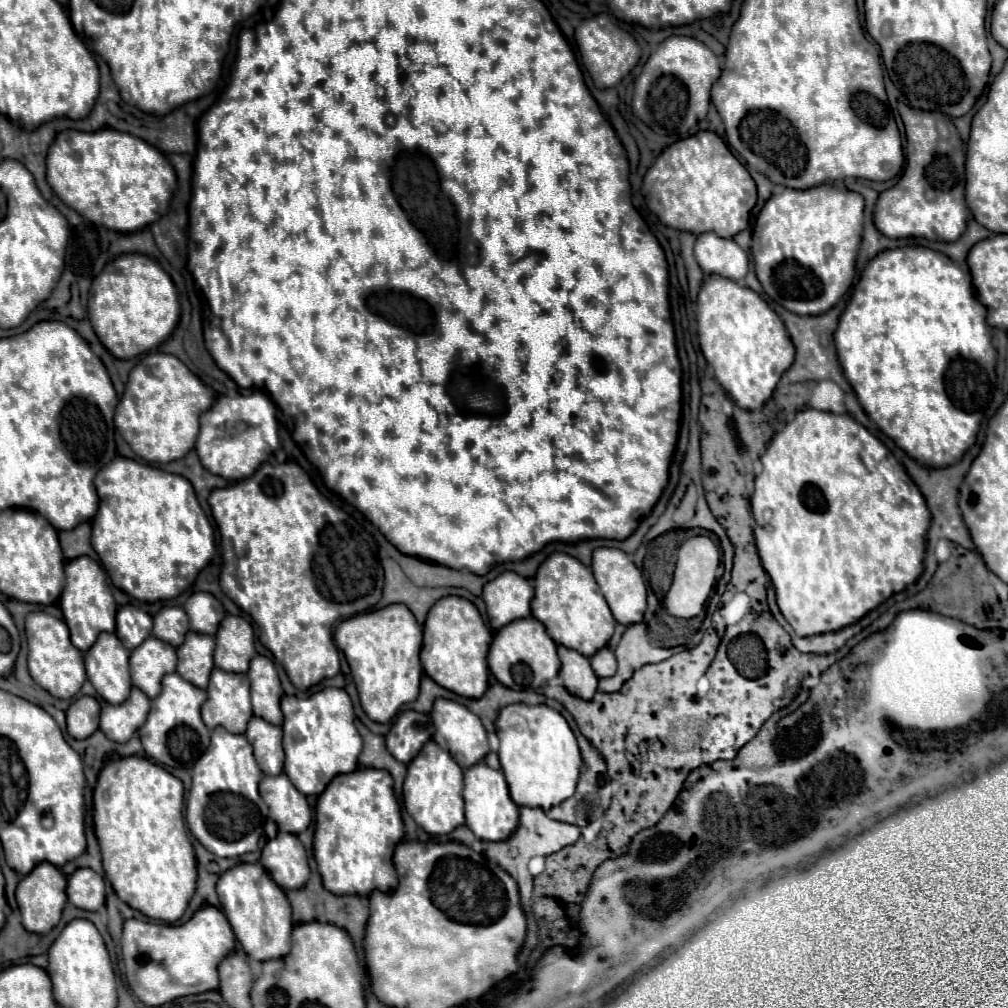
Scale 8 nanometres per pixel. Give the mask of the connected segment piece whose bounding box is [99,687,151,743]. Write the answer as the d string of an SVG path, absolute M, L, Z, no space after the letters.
M133 687L125 703L121 703L119 707L105 705L101 709L99 729L105 733L107 739L115 743L127 743L131 735L143 725L143 719L147 719L149 707L151 701L147 699L147 695L143 695L143 691Z

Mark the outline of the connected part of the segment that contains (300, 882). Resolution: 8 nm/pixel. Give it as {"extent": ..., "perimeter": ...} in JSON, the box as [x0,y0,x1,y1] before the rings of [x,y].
{"extent":[259,833,309,889],"perimeter":[[[277,833],[275,839],[271,839],[261,853],[259,863],[265,867],[265,871],[271,875],[275,883],[283,889],[301,889],[307,879],[309,879],[309,863],[307,863],[307,853],[297,835],[287,835],[287,833]]]}

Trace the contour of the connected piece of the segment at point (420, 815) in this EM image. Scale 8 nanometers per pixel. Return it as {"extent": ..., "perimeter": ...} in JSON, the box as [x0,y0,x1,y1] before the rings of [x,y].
{"extent":[403,741,465,835],"perimeter":[[[427,741],[423,745],[423,751],[419,751],[419,755],[407,765],[407,779],[403,783],[403,797],[405,797],[405,809],[407,809],[407,813],[429,835],[447,835],[447,833],[451,833],[453,829],[457,829],[457,827],[461,827],[465,823],[463,795],[461,795],[461,791],[463,791],[463,771],[461,771],[461,767],[435,741]]]}

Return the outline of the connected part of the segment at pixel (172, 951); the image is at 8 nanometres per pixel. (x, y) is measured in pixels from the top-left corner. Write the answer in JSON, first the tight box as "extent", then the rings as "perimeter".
{"extent":[123,907,235,1007],"perimeter":[[[201,907],[181,927],[155,927],[155,923],[129,919],[123,925],[123,959],[127,983],[147,1007],[159,1007],[185,995],[199,995],[219,987],[219,963],[233,951],[235,935],[227,917],[211,907]]]}

